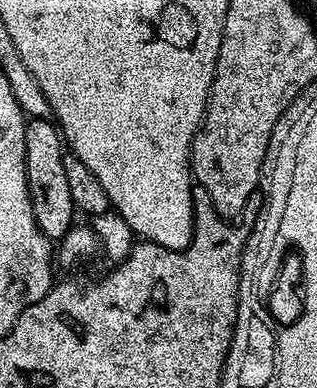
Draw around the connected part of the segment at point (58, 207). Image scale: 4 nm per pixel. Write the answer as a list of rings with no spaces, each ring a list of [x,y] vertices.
[[[28,119],[24,125],[26,137],[26,181],[30,189],[30,205],[34,209],[34,221],[38,221],[38,229],[53,241],[64,238],[74,226],[74,217],[78,212],[70,197],[70,185],[66,181],[66,165],[64,156],[66,144],[62,132],[55,122],[47,119]]]

